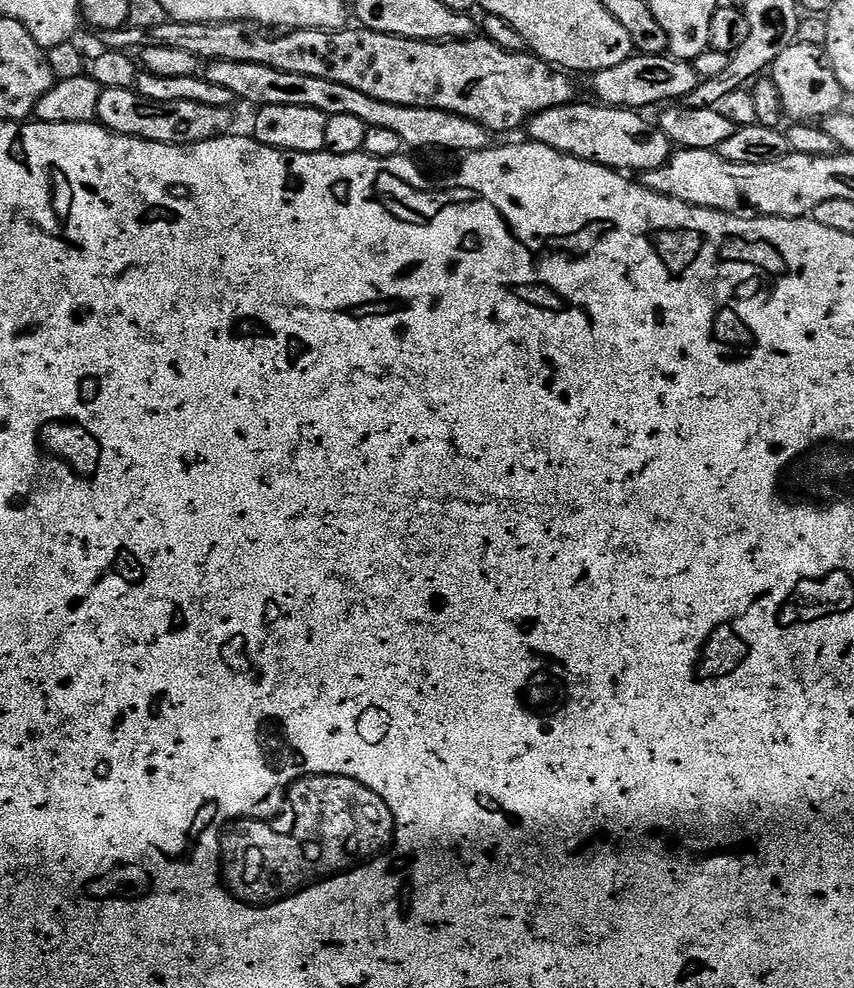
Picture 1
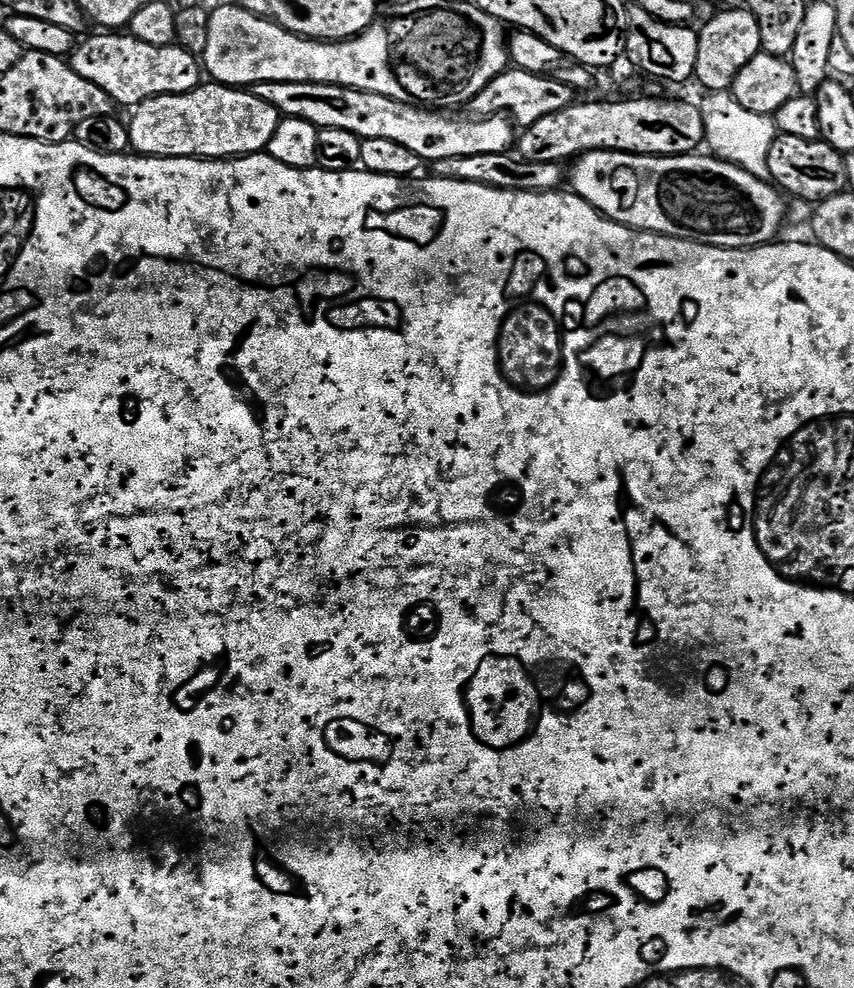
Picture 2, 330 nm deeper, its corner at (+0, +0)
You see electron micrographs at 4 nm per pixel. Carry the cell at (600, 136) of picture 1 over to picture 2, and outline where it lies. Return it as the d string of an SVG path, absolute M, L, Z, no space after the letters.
M274 82L273 84L253 84L251 92L258 98L270 102L280 111L281 117L293 116L302 118L313 124L315 128L333 128L334 130L350 130L350 134L359 136L361 140L370 138L390 138L390 142L398 142L406 146L406 150L414 150L421 162L435 162L450 158L470 158L474 154L505 154L508 148L517 143L518 128L509 117L491 116L485 120L463 118L459 120L456 114L437 110L418 104L398 102L394 98L386 98L382 94L370 94L357 88L347 88L337 84L311 84L310 82Z

